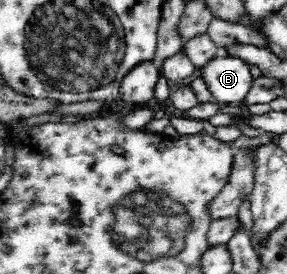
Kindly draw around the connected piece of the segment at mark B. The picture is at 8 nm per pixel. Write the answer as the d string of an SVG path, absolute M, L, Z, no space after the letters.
M226 52L211 58L199 69L200 78L217 103L242 101L252 85L251 66Z

